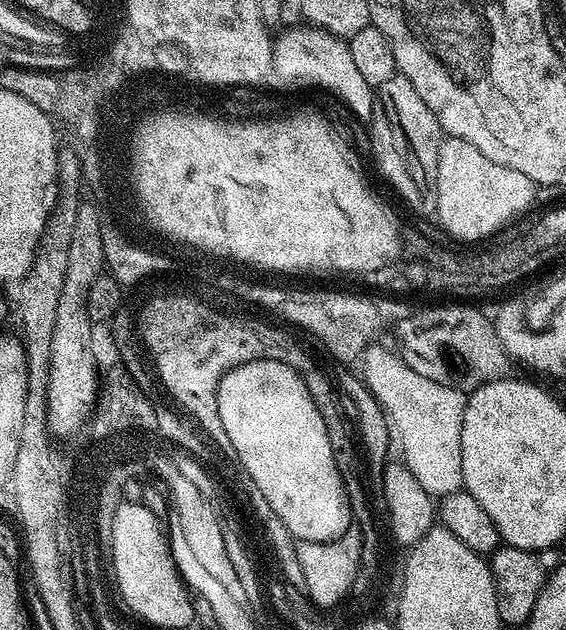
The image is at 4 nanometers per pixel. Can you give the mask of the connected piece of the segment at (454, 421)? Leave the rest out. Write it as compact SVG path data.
M372 344L361 355L363 372L361 378L371 390L390 421L397 435L397 446L403 449L401 461L404 466L417 476L417 484L431 494L432 499L440 500L447 494L457 493L464 489L463 465L461 464L461 434L463 428L463 413L467 408L467 394L454 390L451 386L437 384L437 380L429 380L429 376L421 376L421 372L413 372L403 362L398 353L390 354L381 344Z

